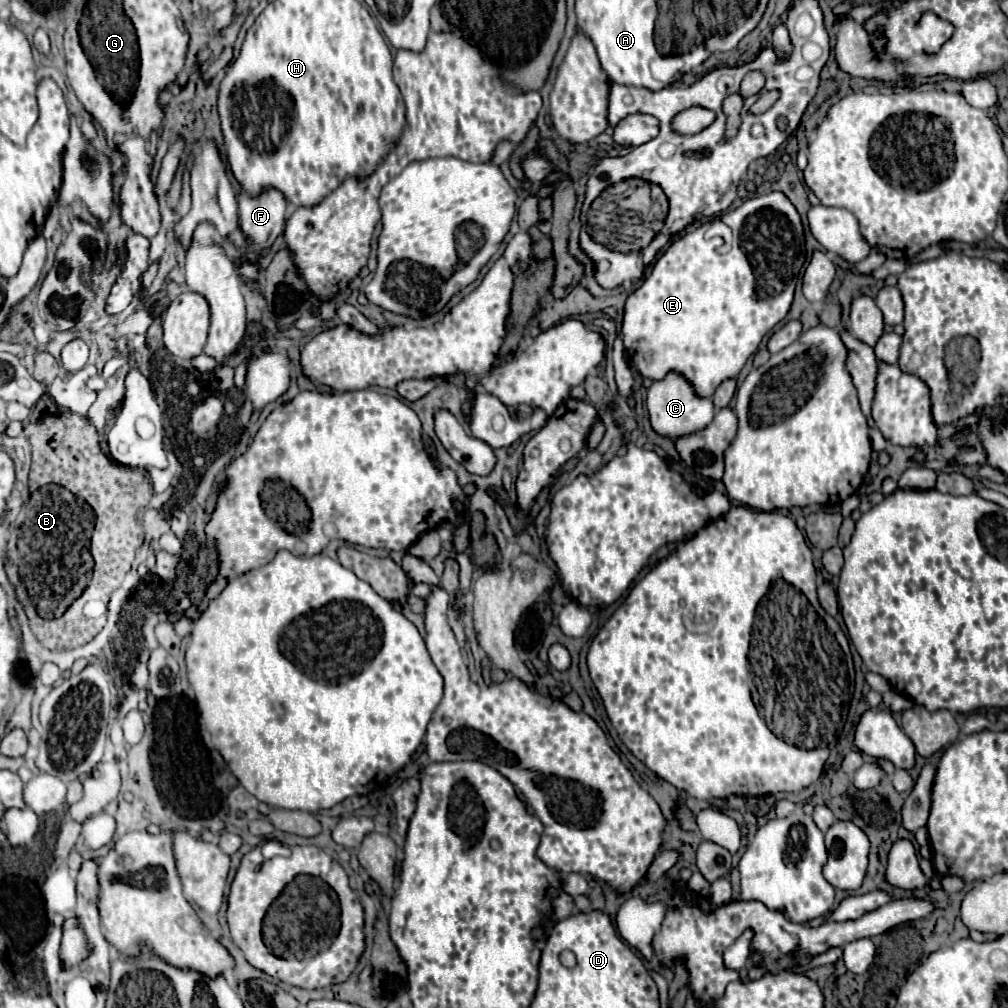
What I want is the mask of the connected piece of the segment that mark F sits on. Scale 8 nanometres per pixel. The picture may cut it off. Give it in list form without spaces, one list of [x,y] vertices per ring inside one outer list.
[[[266,188],[258,196],[238,196],[240,228],[248,234],[250,246],[256,246],[264,254],[268,252],[272,242],[284,232],[286,204],[284,194],[276,188]]]

